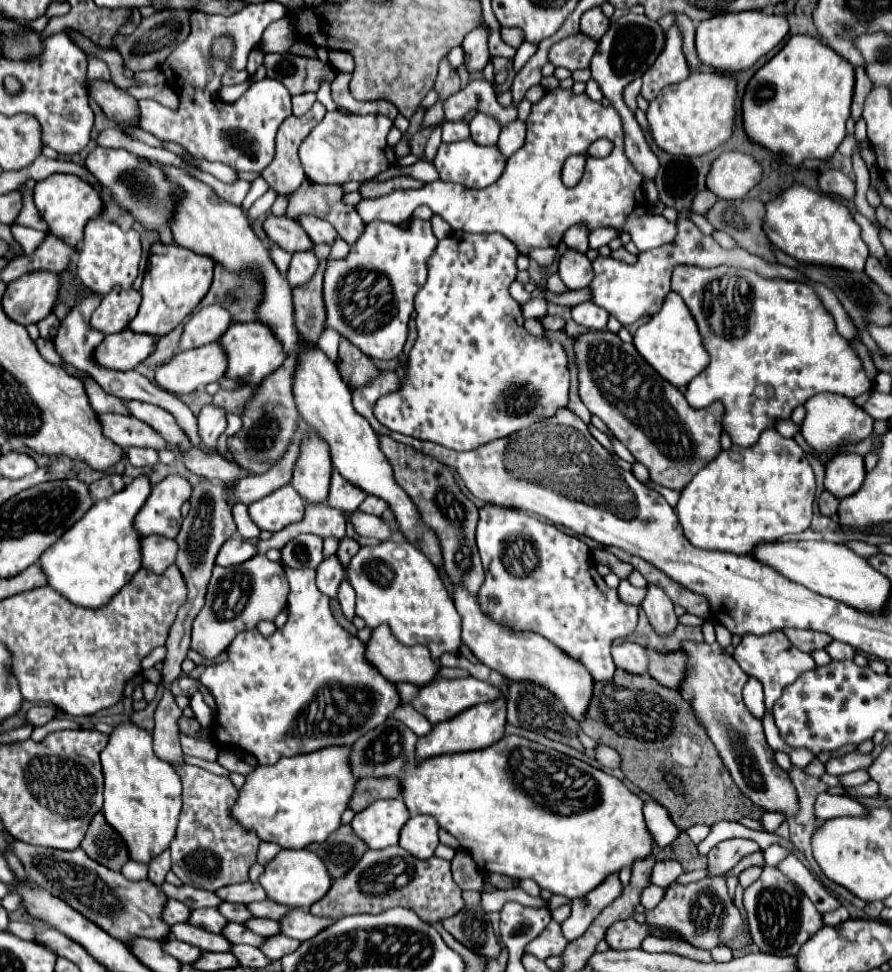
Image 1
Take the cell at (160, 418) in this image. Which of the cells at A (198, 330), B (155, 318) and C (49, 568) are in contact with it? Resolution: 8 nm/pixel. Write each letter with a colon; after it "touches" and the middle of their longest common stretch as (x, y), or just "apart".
A: apart
B: apart
C: apart

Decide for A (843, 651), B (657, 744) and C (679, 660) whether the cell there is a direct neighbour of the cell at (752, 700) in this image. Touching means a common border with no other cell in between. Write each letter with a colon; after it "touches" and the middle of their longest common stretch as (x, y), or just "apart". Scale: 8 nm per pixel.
A: apart
B: apart
C: apart

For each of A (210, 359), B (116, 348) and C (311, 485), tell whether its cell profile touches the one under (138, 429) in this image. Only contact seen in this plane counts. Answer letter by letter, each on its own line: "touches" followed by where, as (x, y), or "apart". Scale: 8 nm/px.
A: apart
B: apart
C: apart

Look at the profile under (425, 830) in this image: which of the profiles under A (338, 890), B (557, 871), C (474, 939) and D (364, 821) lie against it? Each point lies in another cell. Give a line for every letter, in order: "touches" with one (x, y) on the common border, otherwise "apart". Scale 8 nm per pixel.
A: touches (413, 855)
B: touches (429, 816)
C: apart
D: touches (401, 829)

